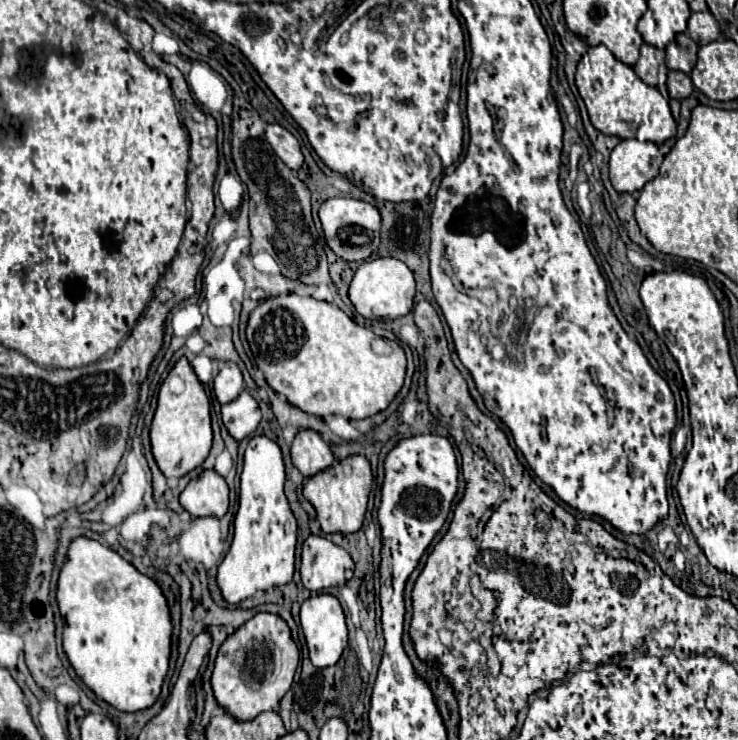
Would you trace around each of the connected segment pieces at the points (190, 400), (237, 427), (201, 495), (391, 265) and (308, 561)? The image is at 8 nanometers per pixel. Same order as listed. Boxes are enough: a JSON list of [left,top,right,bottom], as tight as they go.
[[150,358,212,478],[220,390,260,442],[180,470,228,518],[350,258,414,320],[300,536,354,592]]

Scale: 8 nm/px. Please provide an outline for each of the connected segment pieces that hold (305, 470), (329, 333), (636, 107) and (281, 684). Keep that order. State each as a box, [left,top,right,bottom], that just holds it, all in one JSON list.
[[290,430,332,478],[246,294,406,420],[576,44,677,144],[212,612,298,720]]

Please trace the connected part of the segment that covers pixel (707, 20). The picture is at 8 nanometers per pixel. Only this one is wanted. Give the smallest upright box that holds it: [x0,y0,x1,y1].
[688,12,720,44]

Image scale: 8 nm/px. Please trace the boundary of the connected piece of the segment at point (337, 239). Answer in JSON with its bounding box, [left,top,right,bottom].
[318,198,380,262]

